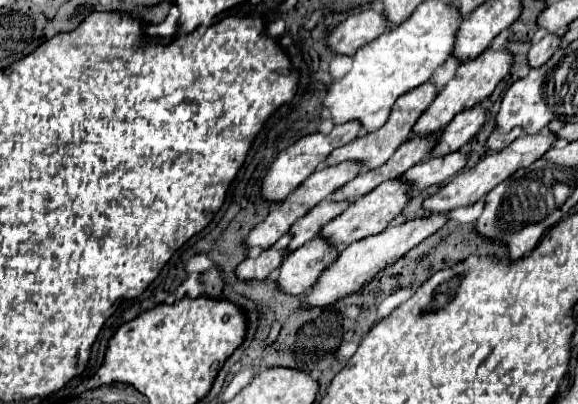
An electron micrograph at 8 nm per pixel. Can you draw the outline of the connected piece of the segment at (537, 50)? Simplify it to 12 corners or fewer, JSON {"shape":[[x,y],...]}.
{"shape":[[547,35],[529,49],[529,65],[541,67],[561,47],[561,37]]}

